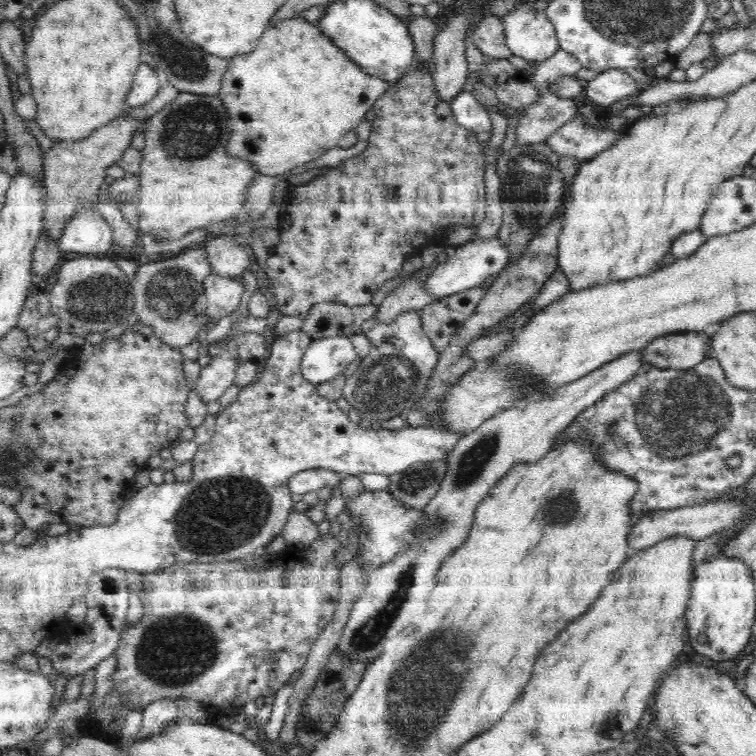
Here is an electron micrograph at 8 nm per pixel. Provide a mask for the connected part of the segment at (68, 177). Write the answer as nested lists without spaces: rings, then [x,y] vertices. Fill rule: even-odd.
[[[121,115],[95,130],[90,137],[83,138],[75,144],[54,141],[50,150],[44,150],[42,167],[44,167],[43,200],[45,207],[43,208],[40,236],[46,235],[54,239],[56,245],[59,246],[59,238],[63,233],[65,223],[73,217],[73,213],[79,207],[94,207],[93,202],[97,201],[100,189],[104,185],[104,178],[107,175],[106,168],[117,164],[119,158],[131,148],[130,142],[136,136],[136,132],[143,130],[146,133],[148,125],[150,125],[150,118],[137,120]]]

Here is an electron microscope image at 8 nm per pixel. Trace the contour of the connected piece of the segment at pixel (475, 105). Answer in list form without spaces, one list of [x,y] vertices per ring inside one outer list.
[[[460,91],[448,104],[460,126],[468,128],[473,133],[491,132],[490,112],[486,111],[470,92]]]

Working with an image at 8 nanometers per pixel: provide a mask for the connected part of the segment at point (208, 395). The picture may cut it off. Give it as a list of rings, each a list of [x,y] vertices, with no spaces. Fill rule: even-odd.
[[[213,352],[206,366],[201,368],[201,376],[195,383],[196,394],[202,402],[214,402],[235,382],[238,363],[235,359]]]

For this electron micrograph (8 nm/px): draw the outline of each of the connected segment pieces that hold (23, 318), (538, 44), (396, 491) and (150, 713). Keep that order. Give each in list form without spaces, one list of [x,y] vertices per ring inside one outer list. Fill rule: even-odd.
[[[46,292],[32,294],[28,304],[20,314],[17,323],[20,331],[25,331],[29,337],[29,346],[36,353],[50,347],[59,336],[60,319],[50,309],[50,301]]]
[[[516,4],[513,12],[500,17],[505,30],[505,43],[513,55],[534,60],[536,64],[550,58],[560,49],[554,23],[547,17],[546,10],[537,10],[532,4]]]
[[[447,458],[431,464],[416,464],[399,473],[389,475],[387,491],[403,502],[406,508],[424,508],[436,496],[447,470]]]
[[[159,698],[148,703],[142,711],[143,719],[138,733],[134,739],[144,739],[145,734],[156,734],[162,728],[182,715],[177,701],[171,698]]]

